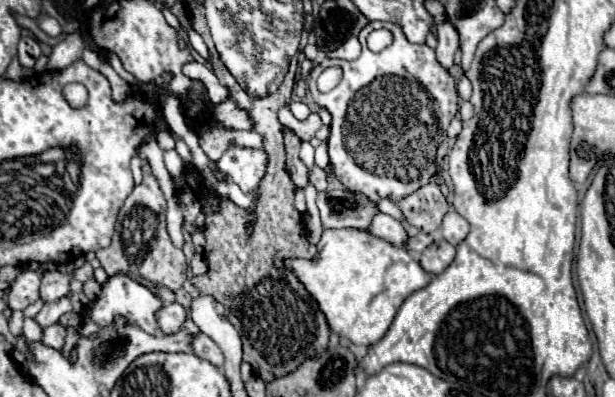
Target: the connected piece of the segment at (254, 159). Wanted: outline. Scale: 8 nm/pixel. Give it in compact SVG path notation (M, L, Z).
M229 147L229 151L217 161L217 169L233 179L243 193L257 189L261 175L265 173L267 155L263 149L239 149Z

